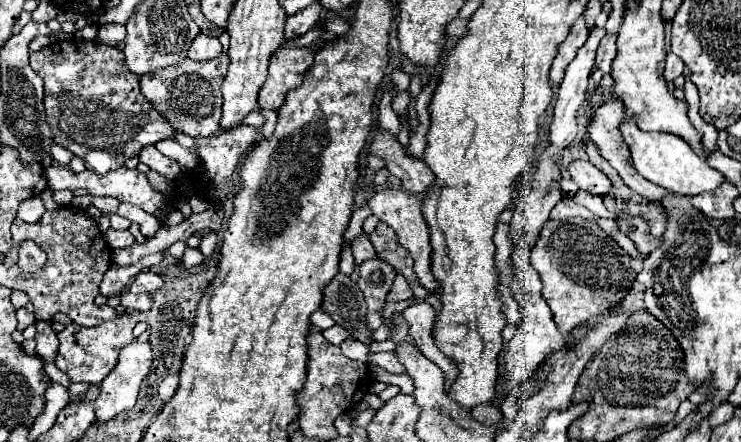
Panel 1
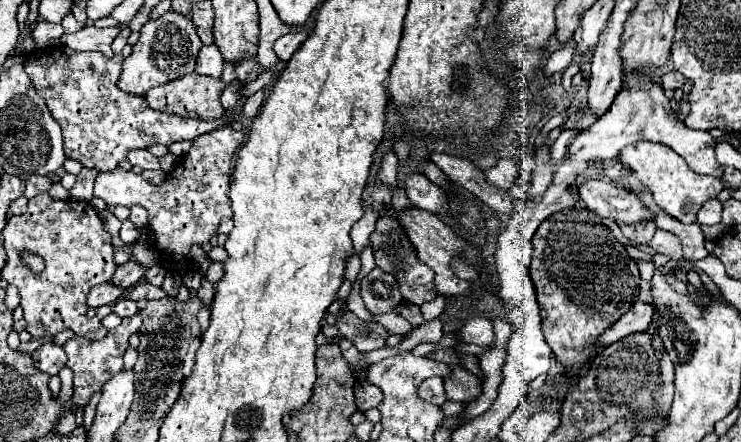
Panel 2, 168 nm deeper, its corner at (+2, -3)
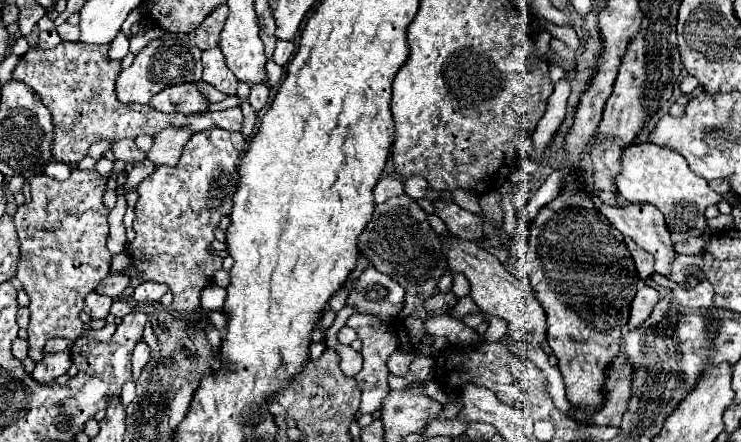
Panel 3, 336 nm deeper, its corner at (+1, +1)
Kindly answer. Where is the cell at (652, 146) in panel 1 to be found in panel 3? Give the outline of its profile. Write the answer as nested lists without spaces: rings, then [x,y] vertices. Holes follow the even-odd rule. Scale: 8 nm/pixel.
[[[635,144],[623,152],[623,172],[617,176],[617,188],[627,202],[651,204],[663,212],[669,232],[689,232],[693,228],[707,230],[705,208],[721,200],[705,178],[691,172],[681,154],[655,144]]]

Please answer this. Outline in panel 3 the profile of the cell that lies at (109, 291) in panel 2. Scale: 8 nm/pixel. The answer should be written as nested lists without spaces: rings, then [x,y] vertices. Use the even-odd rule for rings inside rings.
[[[91,292],[87,298],[85,298],[85,312],[95,318],[95,320],[105,320],[109,316],[109,308],[111,308],[113,300],[109,296],[103,296],[103,294],[97,294],[97,292]]]

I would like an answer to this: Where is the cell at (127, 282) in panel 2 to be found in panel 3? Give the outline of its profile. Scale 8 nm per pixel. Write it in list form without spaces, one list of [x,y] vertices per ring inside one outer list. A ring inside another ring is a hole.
[[[109,274],[107,278],[101,280],[101,284],[97,286],[97,294],[105,294],[109,298],[119,298],[121,292],[129,286],[129,278],[123,274]]]

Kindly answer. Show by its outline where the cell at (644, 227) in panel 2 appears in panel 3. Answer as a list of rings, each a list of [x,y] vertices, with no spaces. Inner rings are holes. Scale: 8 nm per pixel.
[[[625,238],[625,244],[627,244],[627,248],[629,248],[629,252],[631,252],[633,260],[635,260],[639,278],[641,278],[641,280],[647,280],[647,278],[653,274],[653,258],[651,258],[651,254],[645,254],[645,252],[643,252],[633,240],[629,240],[629,238]]]

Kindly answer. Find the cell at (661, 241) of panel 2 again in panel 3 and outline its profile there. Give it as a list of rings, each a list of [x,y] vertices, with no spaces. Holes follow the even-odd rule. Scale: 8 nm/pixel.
[[[701,236],[689,238],[689,240],[685,240],[685,242],[675,244],[675,252],[677,252],[677,254],[703,254],[705,244],[707,244],[707,242],[705,242]]]

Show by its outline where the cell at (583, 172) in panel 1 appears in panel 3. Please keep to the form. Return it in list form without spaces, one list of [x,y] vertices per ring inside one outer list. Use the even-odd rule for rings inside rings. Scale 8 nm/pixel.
[[[593,198],[593,202],[623,236],[629,236],[633,242],[637,242],[637,246],[641,246],[645,252],[653,254],[653,258],[655,258],[655,274],[671,276],[671,264],[675,260],[675,250],[673,250],[673,242],[669,238],[663,214],[655,206],[629,204],[629,206],[623,206],[623,208],[613,208],[613,206],[603,204],[599,198]]]

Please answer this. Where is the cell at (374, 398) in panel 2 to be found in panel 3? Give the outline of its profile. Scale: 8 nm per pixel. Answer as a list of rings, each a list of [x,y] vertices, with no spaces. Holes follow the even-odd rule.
[[[353,314],[349,320],[347,320],[347,326],[355,328],[355,332],[359,334],[359,340],[363,342],[363,368],[361,372],[355,376],[359,388],[361,388],[361,414],[373,414],[377,410],[381,410],[381,404],[383,404],[383,398],[385,394],[389,394],[389,386],[387,386],[387,376],[389,376],[389,370],[387,370],[387,358],[397,350],[397,334],[395,330],[385,324],[385,330],[383,330],[383,324],[379,322],[379,318],[371,318],[369,314]]]

